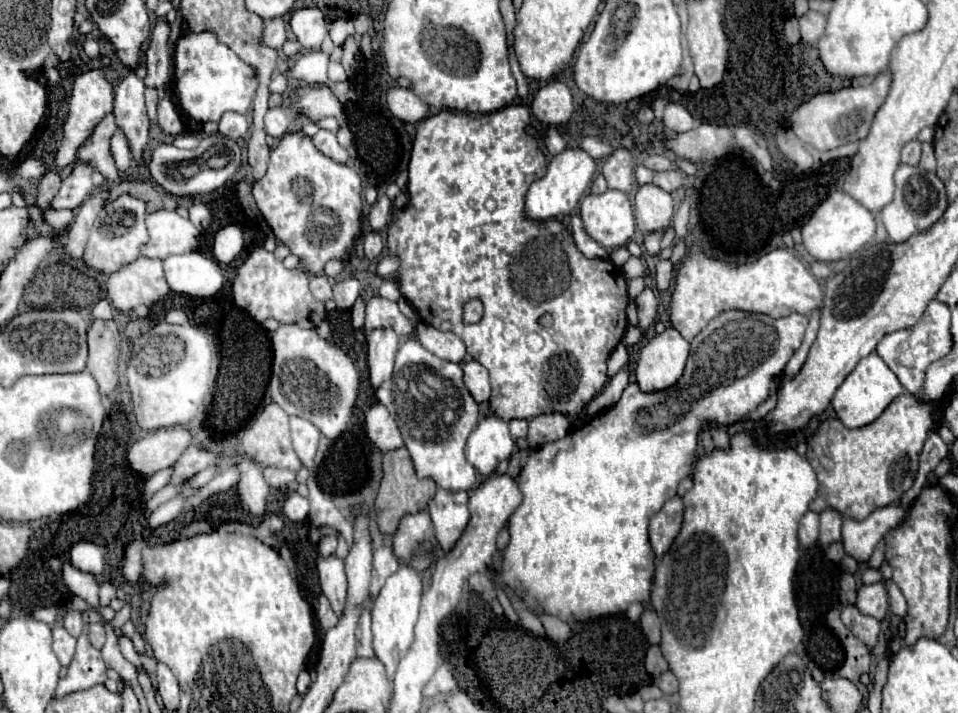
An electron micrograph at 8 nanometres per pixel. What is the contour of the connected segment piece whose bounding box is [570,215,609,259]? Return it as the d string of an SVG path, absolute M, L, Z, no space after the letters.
M578 215L571 216L571 231L573 234L574 242L579 251L587 258L601 258L607 259L607 251L599 243L591 239Z

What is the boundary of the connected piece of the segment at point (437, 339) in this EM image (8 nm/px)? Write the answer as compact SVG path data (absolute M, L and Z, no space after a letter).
M419 322L417 324L417 338L429 352L439 356L441 360L455 362L455 364L463 362L465 344L453 332L439 332L433 326L425 326L423 322Z

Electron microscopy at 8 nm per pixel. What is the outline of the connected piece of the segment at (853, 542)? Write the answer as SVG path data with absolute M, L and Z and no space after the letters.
M885 506L869 514L865 520L847 518L841 530L845 554L855 558L859 564L869 562L877 542L883 538L885 532L899 526L899 522L903 520L903 514L905 510L901 506Z

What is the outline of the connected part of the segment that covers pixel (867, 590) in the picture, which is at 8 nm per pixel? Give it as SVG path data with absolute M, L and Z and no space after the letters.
M879 580L879 582L875 582L875 584L863 584L863 586L857 590L855 606L857 606L857 610L861 610L861 614L873 616L873 618L877 618L877 620L883 620L885 614L887 614L887 608L889 608L885 582Z

